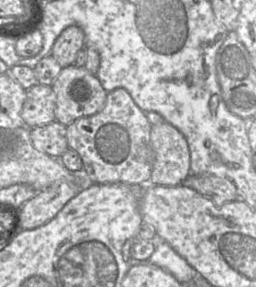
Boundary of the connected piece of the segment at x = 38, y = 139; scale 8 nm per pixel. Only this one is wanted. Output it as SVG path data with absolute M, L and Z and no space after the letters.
M53 121L30 130L30 137L35 149L53 158L60 156L69 149L66 126Z

